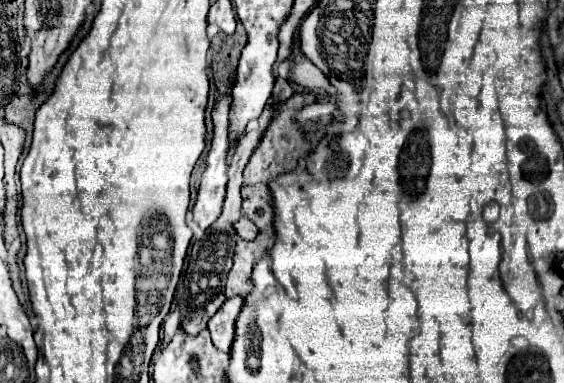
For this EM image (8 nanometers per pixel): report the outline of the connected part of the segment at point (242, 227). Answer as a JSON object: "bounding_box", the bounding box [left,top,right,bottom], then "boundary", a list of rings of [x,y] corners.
{"bounding_box":[234,216,256,240],"boundary":[[[242,216],[238,222],[234,222],[234,230],[236,230],[236,234],[238,234],[240,238],[244,238],[244,240],[256,238],[256,226],[254,226],[252,220],[248,220],[246,216]]]}

